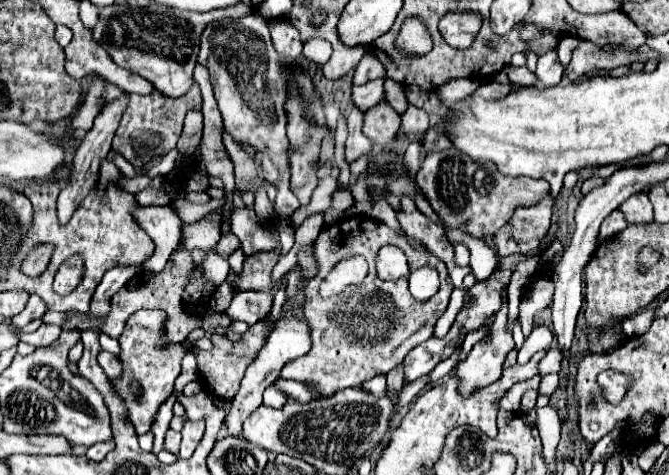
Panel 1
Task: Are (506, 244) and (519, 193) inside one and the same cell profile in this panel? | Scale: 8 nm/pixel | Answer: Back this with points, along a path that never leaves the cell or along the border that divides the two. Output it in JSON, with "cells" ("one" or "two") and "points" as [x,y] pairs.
{"cells":"two","points":[[509,222],[513,212],[518,207],[538,204],[549,193]]}

